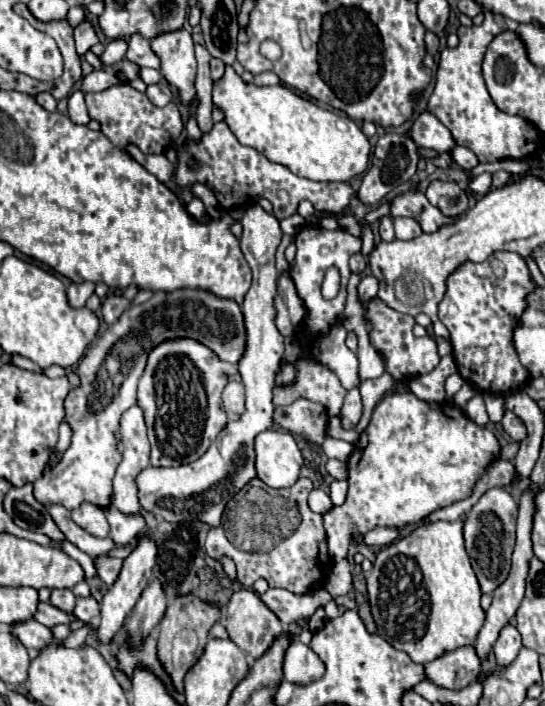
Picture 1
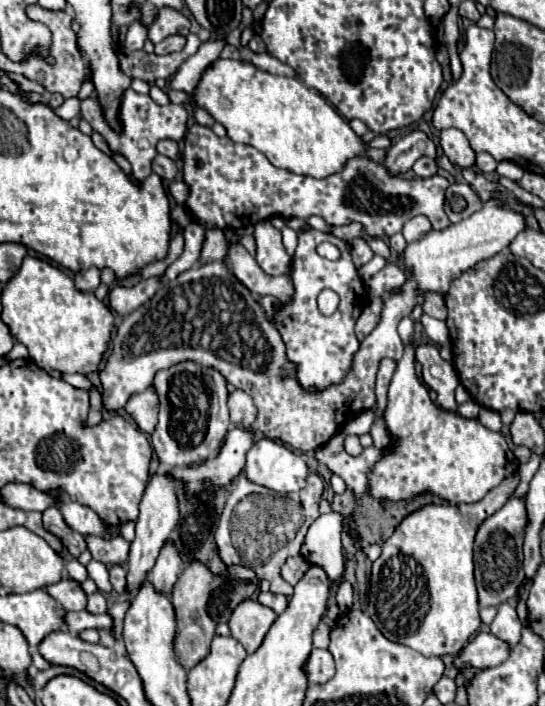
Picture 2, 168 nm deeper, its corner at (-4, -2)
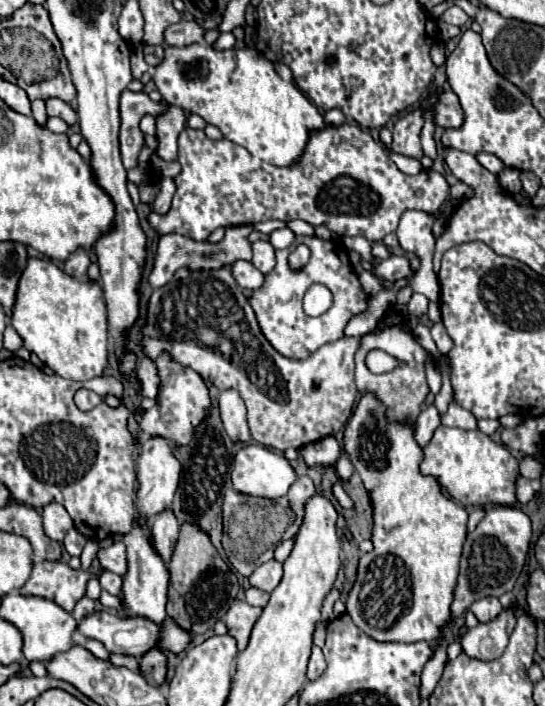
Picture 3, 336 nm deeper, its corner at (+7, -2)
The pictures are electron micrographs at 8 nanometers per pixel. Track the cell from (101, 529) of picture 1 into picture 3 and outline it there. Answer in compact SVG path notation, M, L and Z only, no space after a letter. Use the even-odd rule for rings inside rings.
M47 504L43 514L43 530L51 540L61 542L69 528L73 528L73 520L69 518L67 510L61 504Z

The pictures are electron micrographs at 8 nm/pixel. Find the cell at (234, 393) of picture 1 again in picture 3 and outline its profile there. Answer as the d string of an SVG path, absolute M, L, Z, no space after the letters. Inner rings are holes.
M223 390L221 392L219 410L221 410L221 420L225 424L229 438L233 438L235 442L249 442L251 434L247 428L245 404L243 404L243 398L239 396L237 390Z

